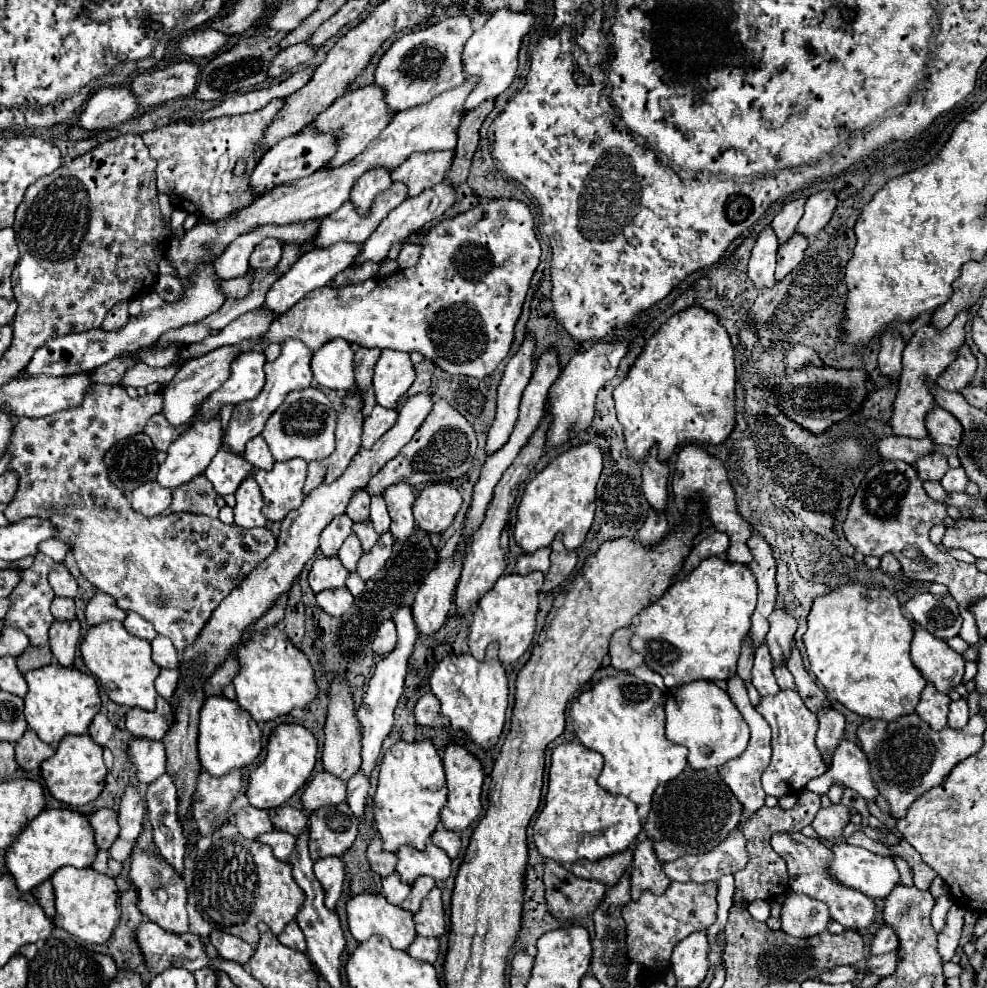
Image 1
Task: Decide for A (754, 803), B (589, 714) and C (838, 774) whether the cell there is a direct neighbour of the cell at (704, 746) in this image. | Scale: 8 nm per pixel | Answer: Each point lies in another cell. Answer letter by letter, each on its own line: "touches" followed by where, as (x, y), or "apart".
A: touches (746, 723)
B: touches (666, 734)
C: apart

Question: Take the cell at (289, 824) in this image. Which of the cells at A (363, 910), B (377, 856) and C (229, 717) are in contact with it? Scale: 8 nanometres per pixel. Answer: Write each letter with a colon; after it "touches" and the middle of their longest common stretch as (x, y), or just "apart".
A: apart
B: apart
C: apart

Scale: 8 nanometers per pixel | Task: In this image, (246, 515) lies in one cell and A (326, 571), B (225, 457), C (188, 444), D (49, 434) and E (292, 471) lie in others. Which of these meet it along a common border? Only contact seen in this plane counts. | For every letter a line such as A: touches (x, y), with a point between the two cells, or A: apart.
A: apart
B: touches (241, 481)
C: apart
D: touches (250, 527)
E: touches (262, 498)

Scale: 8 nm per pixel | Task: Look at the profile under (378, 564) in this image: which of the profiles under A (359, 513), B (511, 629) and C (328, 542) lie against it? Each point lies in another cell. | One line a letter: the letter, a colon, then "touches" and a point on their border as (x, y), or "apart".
A: apart
B: apart
C: apart

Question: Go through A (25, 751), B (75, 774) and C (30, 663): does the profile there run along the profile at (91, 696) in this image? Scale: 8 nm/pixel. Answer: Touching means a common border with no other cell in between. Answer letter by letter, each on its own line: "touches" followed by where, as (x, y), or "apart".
A: touches (40, 738)
B: touches (71, 734)
C: touches (39, 667)

